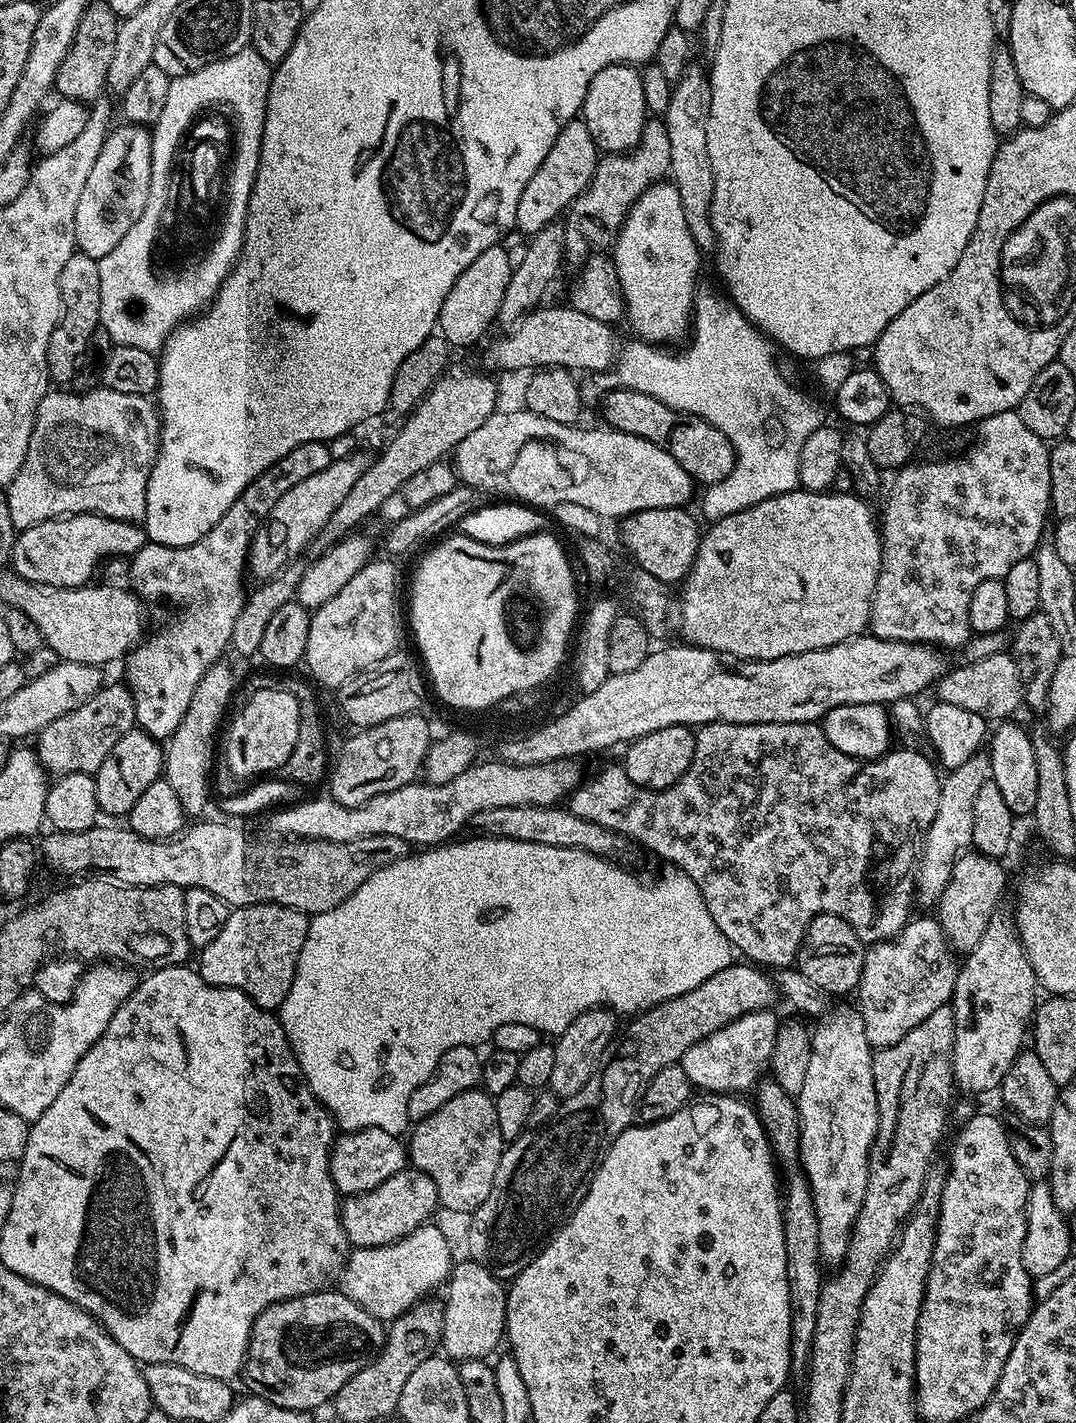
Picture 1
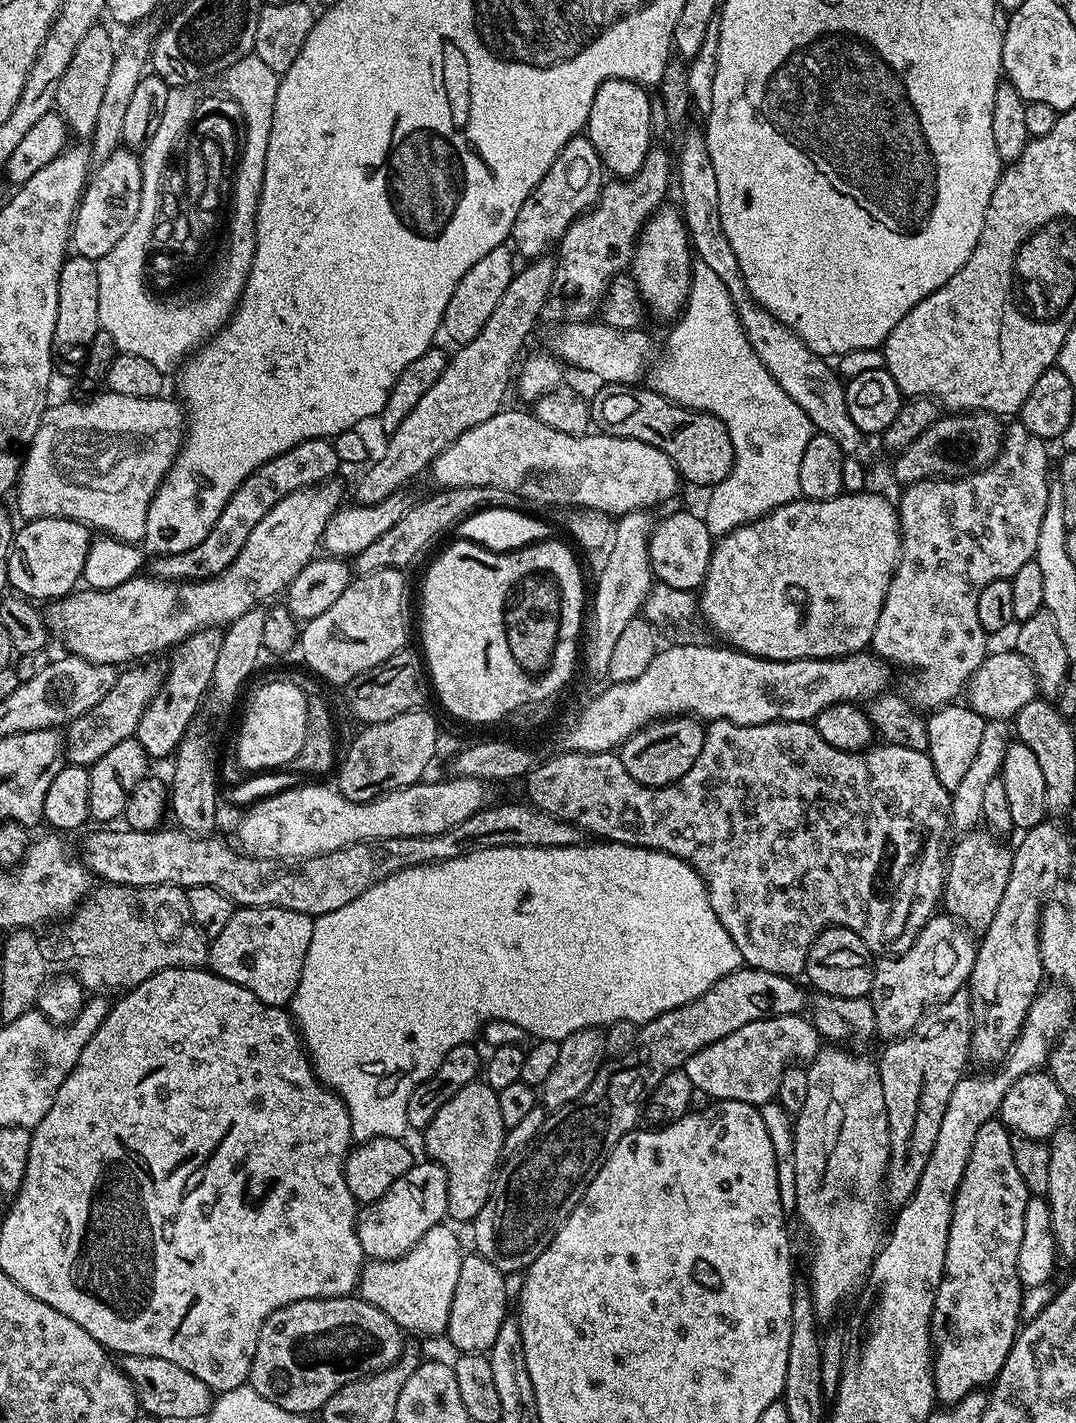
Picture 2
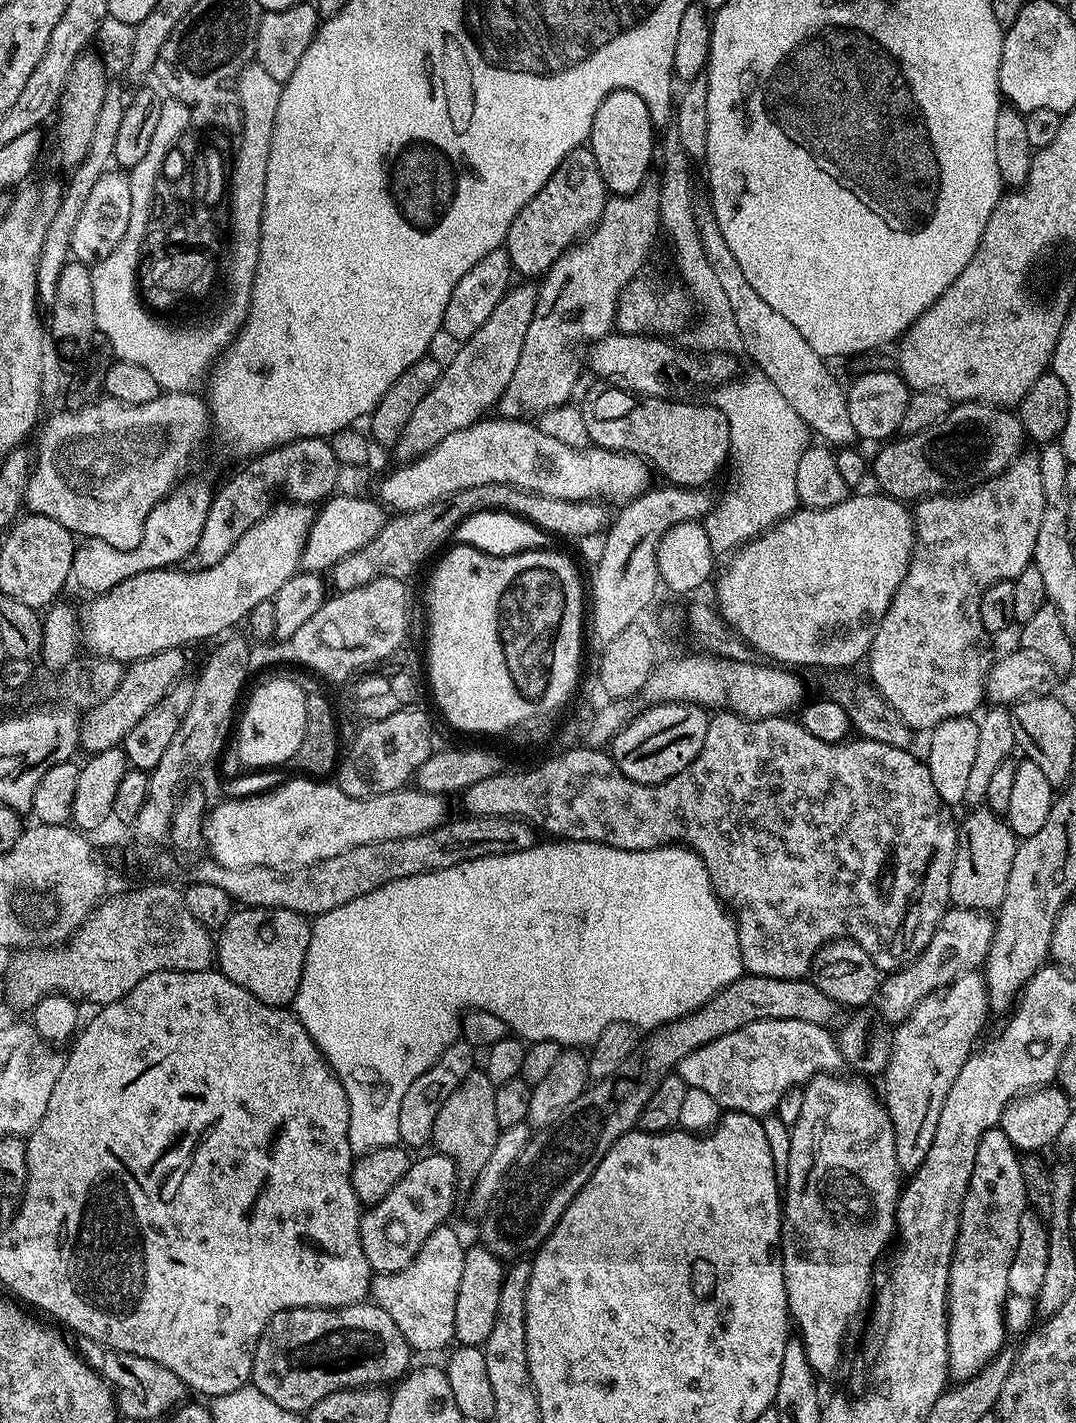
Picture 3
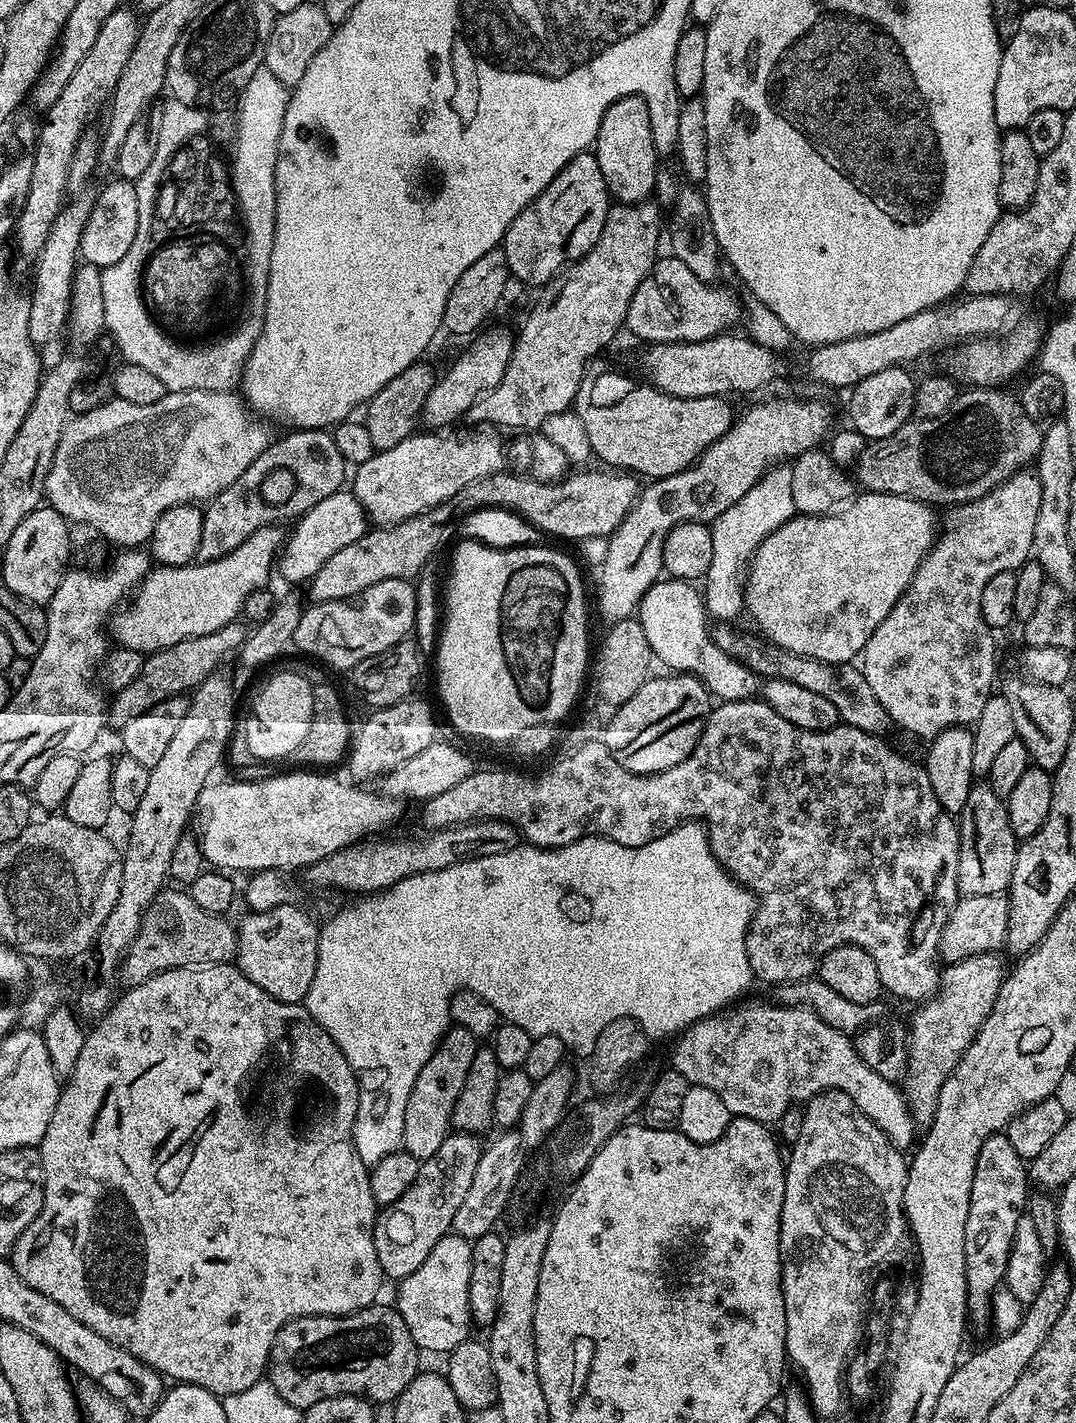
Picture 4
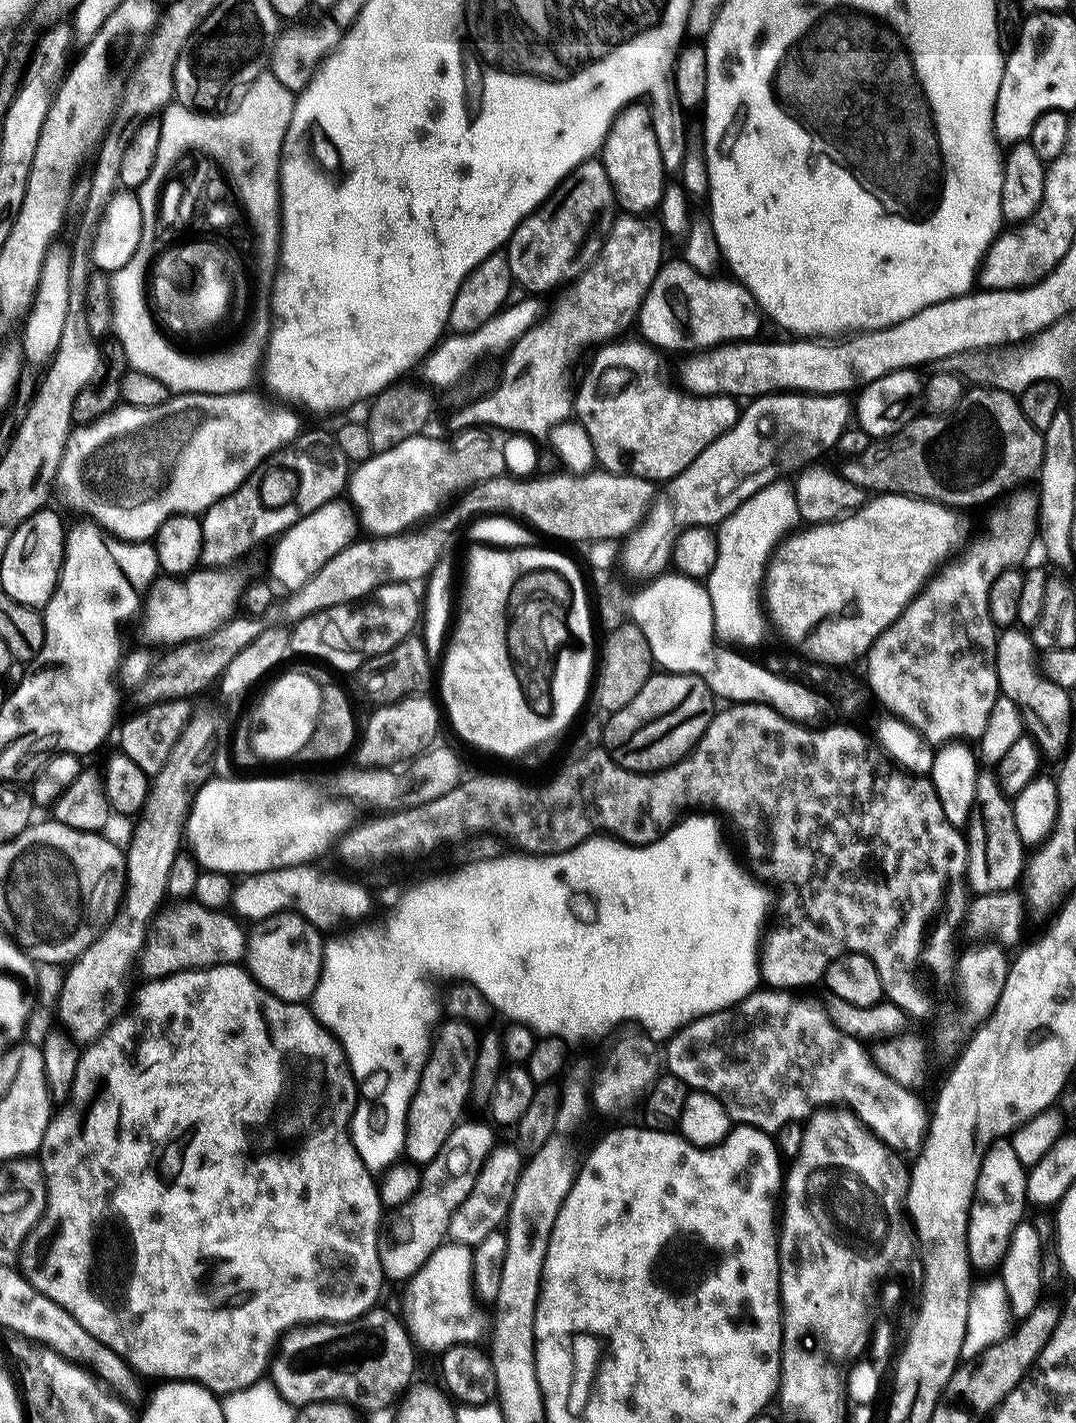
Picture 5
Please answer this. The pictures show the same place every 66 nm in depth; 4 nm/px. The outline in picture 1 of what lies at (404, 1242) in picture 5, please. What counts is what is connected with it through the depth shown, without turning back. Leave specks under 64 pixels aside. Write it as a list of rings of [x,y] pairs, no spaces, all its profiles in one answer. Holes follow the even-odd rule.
[[[406,1166],[394,1178],[386,1178],[382,1186],[378,1186],[369,1192],[358,1195],[345,1195],[340,1202],[340,1221],[342,1230],[346,1230],[346,1238],[353,1249],[377,1248],[398,1242],[403,1236],[409,1236],[415,1228],[420,1228],[423,1224],[429,1223],[433,1219],[432,1211],[438,1208],[440,1199],[438,1198],[438,1186],[430,1174],[426,1174],[417,1168]]]

